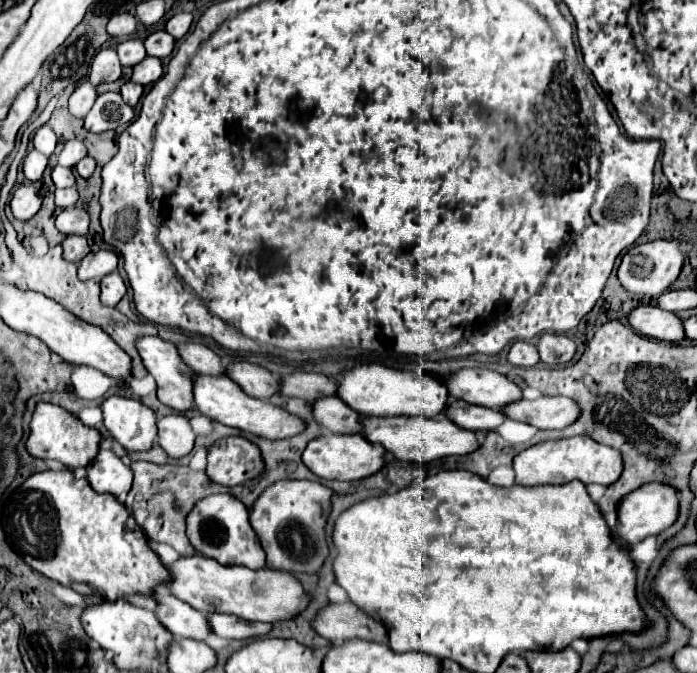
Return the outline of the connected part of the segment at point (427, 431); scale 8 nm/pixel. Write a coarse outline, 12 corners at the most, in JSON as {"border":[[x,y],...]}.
{"border":[[447,416],[363,418],[363,436],[403,462],[479,448]]}

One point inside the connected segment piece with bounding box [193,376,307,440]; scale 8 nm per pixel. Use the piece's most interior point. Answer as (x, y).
(217, 397)

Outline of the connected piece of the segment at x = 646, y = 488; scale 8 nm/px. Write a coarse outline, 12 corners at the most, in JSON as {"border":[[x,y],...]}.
{"border":[[647,482],[623,498],[619,536],[637,544],[679,514],[677,490]]}

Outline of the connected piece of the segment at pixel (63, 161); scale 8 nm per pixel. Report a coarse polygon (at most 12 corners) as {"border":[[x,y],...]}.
{"border":[[81,140],[65,142],[59,154],[59,166],[75,168],[87,156]]}

